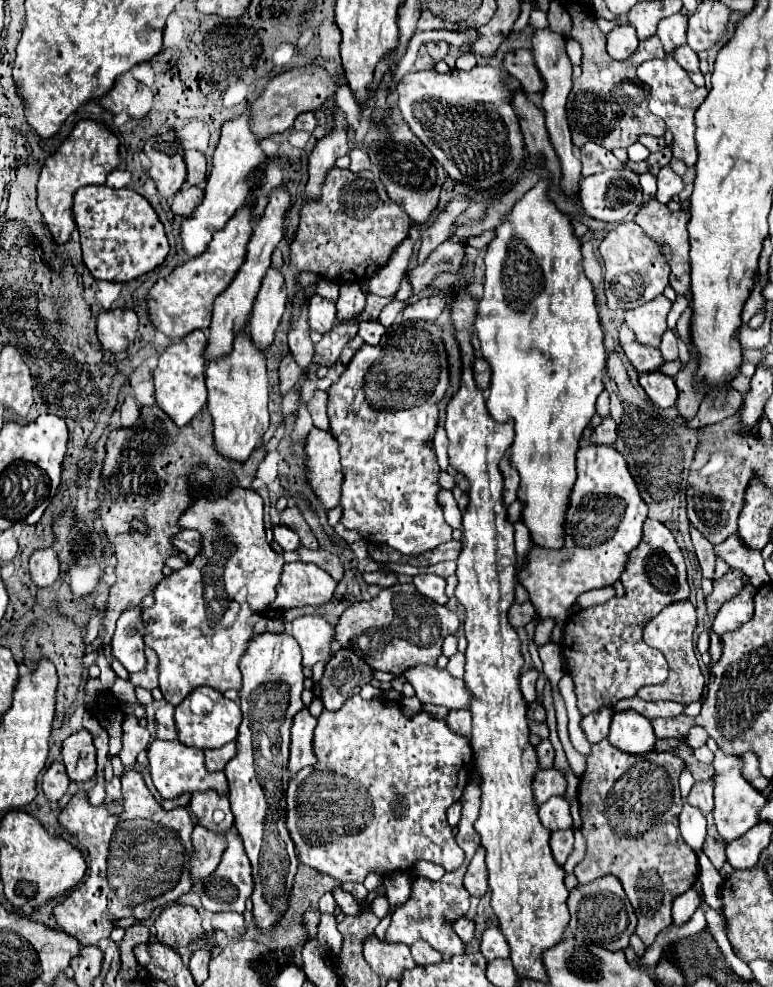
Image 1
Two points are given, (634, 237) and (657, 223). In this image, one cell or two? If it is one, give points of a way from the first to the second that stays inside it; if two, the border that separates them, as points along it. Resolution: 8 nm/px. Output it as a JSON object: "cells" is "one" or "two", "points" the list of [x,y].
{"cells":"two","points":[[633,218],[653,240],[657,241],[659,246],[662,246],[662,251],[665,252],[670,266],[670,285]]}

